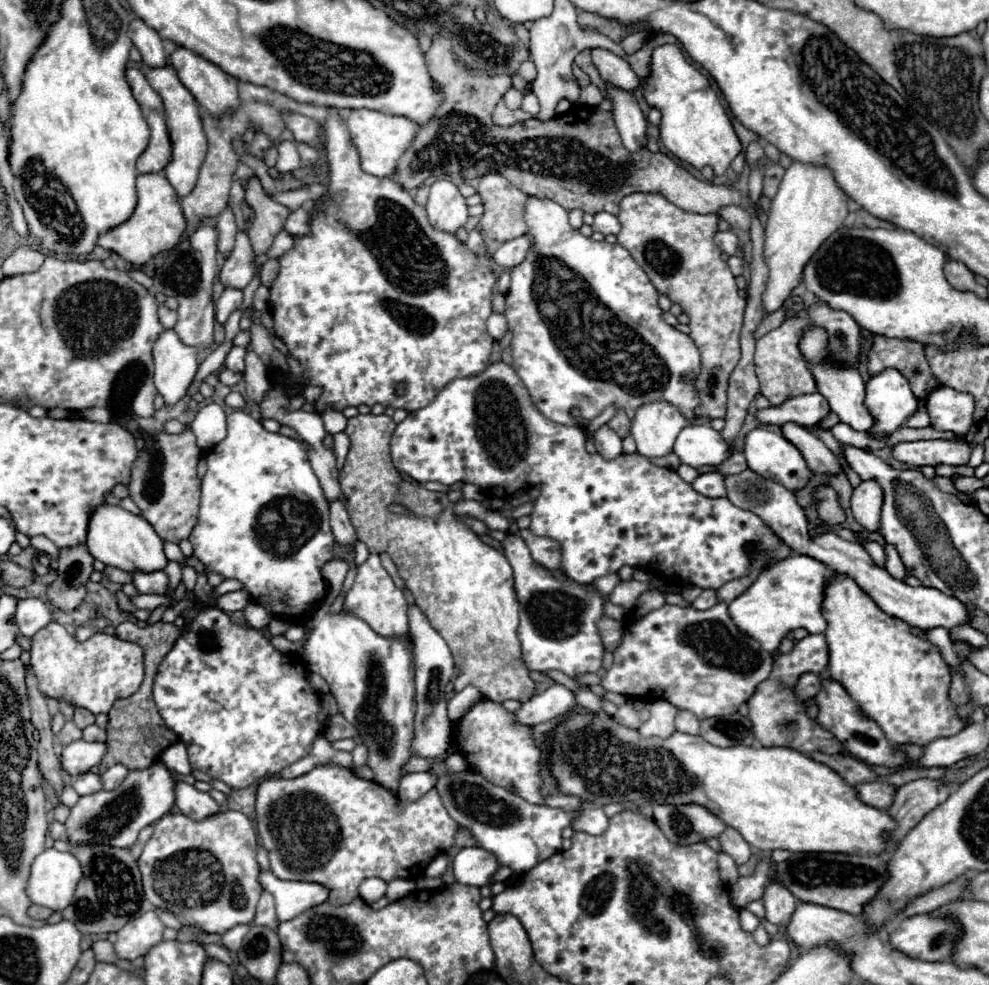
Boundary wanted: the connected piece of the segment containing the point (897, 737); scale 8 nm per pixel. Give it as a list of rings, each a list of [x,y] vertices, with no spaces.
[[[837,574],[823,600],[823,616],[827,620],[827,644],[829,644],[829,676],[837,680],[847,694],[859,704],[861,712],[879,724],[891,744],[927,744],[941,736],[953,736],[963,730],[955,706],[951,704],[949,692],[949,666],[941,658],[937,646],[911,634],[911,626],[903,620],[887,616],[849,576]]]

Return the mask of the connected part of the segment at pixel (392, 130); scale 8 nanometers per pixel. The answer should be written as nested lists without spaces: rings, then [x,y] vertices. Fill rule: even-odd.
[[[351,110],[347,118],[347,128],[351,132],[351,140],[359,150],[361,168],[373,176],[391,176],[395,172],[395,164],[399,156],[409,148],[417,124],[405,116],[389,116],[377,110]]]

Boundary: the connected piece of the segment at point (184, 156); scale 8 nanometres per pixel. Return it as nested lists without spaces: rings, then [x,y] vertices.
[[[167,64],[163,68],[145,68],[145,78],[151,84],[151,88],[155,88],[155,92],[161,96],[163,106],[165,106],[167,130],[169,130],[171,148],[173,148],[173,160],[165,168],[165,176],[167,176],[169,184],[175,188],[175,192],[179,194],[179,198],[183,198],[195,186],[203,156],[207,152],[207,138],[205,138],[203,122],[199,116],[199,104],[193,98],[193,94],[181,84],[181,80],[177,78],[177,72],[171,64]]]

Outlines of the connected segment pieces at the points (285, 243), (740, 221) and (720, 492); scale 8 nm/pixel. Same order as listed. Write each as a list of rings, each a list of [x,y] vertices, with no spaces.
[[[279,232],[275,236],[275,242],[271,244],[271,248],[267,250],[267,258],[279,258],[279,256],[283,256],[291,248],[291,244],[293,244],[293,236],[287,234],[287,232]]]
[[[733,204],[731,206],[723,206],[723,208],[719,208],[717,216],[723,218],[723,220],[727,220],[731,224],[731,228],[749,230],[749,224],[751,224],[749,222],[749,214],[741,206],[733,206]]]
[[[701,474],[693,480],[691,484],[699,494],[703,496],[709,496],[709,498],[719,498],[719,496],[725,496],[727,490],[723,486],[723,474]]]

